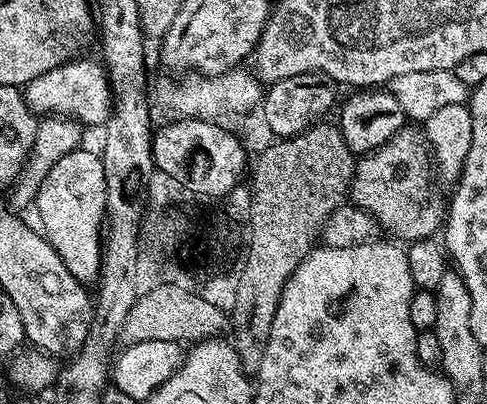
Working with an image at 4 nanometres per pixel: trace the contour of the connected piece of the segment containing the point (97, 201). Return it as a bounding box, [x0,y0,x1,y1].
[33,148,107,284]

